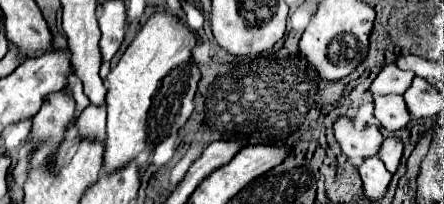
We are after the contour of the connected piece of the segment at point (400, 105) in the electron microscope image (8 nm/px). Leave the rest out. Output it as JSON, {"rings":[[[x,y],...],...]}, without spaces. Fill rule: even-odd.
{"rings":[[[377,96],[375,98],[375,118],[381,128],[387,132],[395,132],[411,120],[409,110],[405,106],[403,96]]]}

